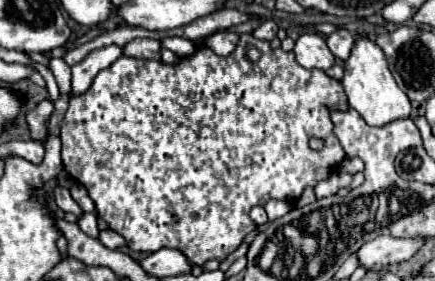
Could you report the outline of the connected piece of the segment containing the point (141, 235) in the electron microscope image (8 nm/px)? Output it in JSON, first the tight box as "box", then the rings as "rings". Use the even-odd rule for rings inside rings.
{"box":[60,34,348,264],"rings":[[[242,34],[238,48],[230,56],[218,56],[206,46],[198,46],[196,52],[190,54],[188,58],[182,58],[180,64],[164,64],[164,62],[156,62],[156,60],[138,60],[138,58],[122,56],[112,66],[98,72],[98,76],[94,78],[88,92],[84,92],[82,96],[70,98],[70,106],[64,114],[62,128],[60,128],[62,166],[74,182],[80,182],[88,190],[88,196],[96,204],[96,212],[108,222],[108,226],[114,232],[118,232],[126,238],[130,250],[156,252],[160,248],[178,248],[190,258],[192,264],[204,264],[212,258],[224,260],[228,254],[232,254],[240,246],[244,236],[254,230],[256,224],[248,216],[252,206],[264,206],[272,198],[298,200],[306,186],[316,186],[316,182],[328,178],[328,174],[346,156],[344,152],[340,152],[340,142],[332,132],[332,122],[330,122],[332,108],[340,108],[340,110],[348,108],[344,88],[338,80],[328,78],[324,74],[324,70],[302,68],[294,60],[292,52],[282,52],[280,48],[270,50],[270,44],[266,40],[258,40],[252,34]],[[250,46],[260,48],[260,52],[262,52],[260,60],[256,60],[256,62],[248,60],[246,50]],[[310,136],[324,138],[324,148],[322,150],[308,148]]]}

